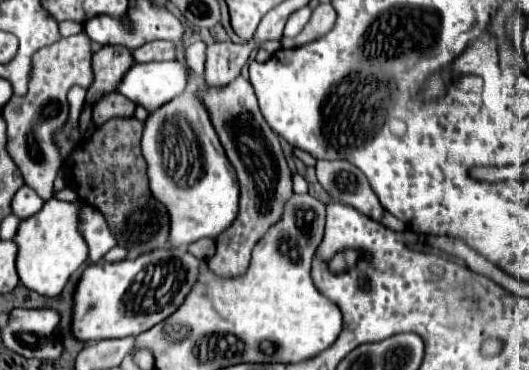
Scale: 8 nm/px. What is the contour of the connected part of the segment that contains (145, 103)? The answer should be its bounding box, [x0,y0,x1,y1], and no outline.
[117,62,187,112]

